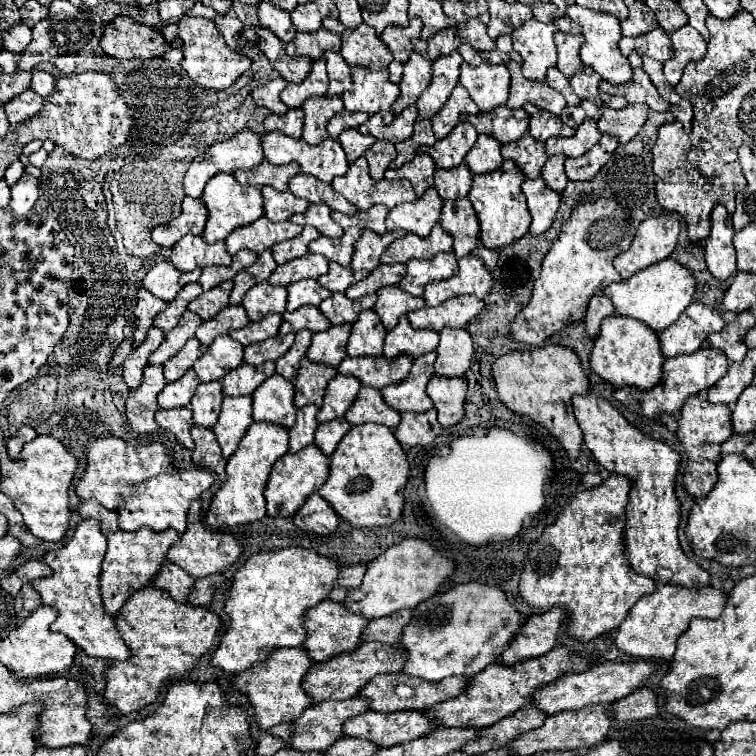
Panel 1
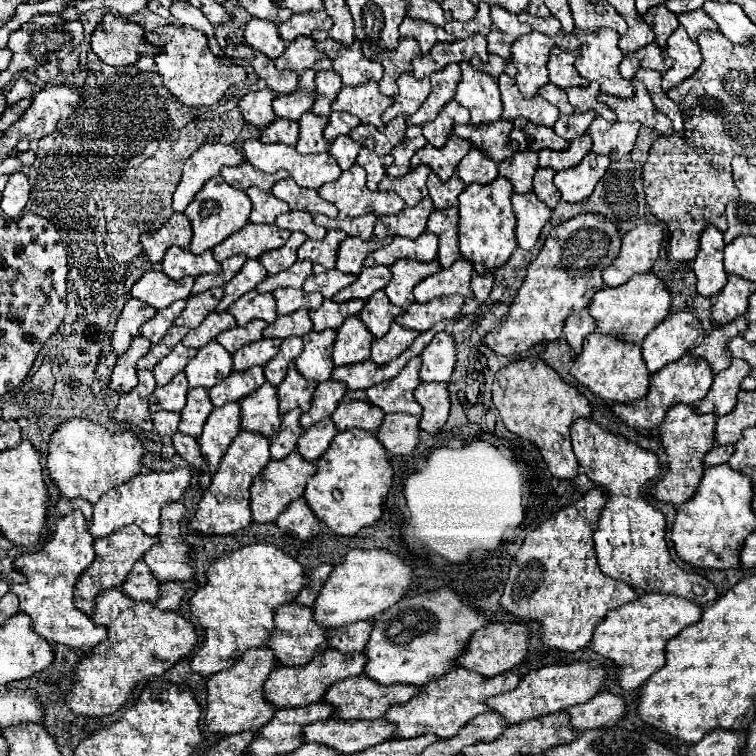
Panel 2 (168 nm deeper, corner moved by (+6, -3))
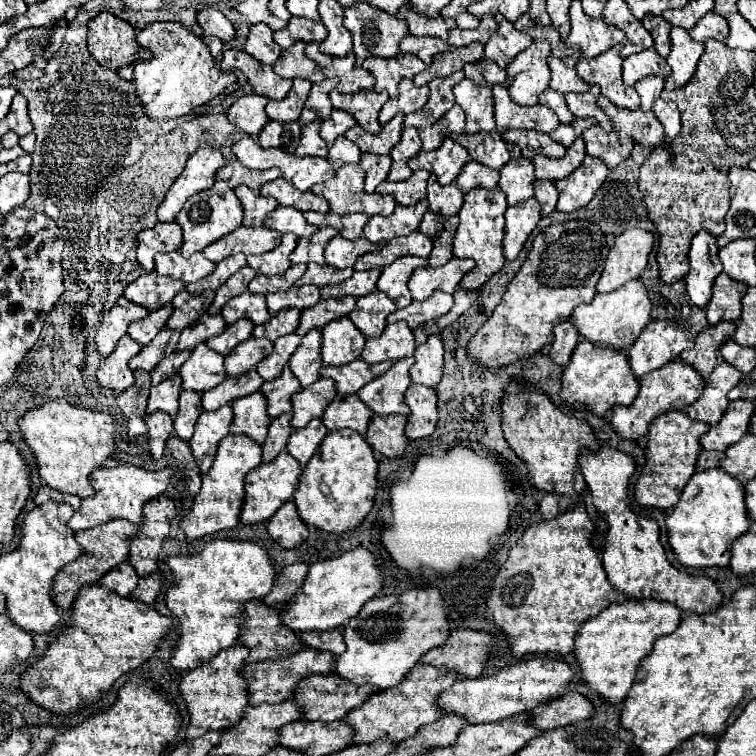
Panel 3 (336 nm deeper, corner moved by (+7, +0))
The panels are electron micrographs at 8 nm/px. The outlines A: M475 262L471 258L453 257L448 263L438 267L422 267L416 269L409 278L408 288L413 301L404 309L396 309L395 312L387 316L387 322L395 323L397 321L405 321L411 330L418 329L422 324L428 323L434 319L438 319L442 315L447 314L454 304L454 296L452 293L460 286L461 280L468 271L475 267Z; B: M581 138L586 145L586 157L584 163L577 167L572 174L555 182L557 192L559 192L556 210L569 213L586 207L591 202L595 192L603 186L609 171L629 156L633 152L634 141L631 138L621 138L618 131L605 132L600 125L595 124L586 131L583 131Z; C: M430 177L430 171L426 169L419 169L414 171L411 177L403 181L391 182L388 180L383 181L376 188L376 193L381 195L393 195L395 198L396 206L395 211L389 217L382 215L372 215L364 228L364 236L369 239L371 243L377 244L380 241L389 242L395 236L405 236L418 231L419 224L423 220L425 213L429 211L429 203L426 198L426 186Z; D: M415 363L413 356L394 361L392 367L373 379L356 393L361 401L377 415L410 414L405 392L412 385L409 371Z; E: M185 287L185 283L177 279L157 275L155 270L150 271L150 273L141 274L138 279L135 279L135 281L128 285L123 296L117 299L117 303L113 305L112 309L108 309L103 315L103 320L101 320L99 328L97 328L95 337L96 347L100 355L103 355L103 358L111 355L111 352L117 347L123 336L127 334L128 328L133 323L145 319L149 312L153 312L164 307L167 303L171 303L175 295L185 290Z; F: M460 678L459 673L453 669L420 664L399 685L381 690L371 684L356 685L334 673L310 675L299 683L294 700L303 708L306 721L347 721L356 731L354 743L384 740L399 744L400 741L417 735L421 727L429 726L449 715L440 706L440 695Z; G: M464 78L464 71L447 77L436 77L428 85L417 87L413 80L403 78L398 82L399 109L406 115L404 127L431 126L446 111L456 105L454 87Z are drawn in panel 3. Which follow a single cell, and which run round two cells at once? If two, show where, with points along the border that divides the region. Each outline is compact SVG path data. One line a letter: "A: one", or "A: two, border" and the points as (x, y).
A: two, border (451, 293), (437, 289), (423, 300), (413, 300)
B: two, border (586, 155), (598, 157), (609, 170)
C: two, border (425, 198), (421, 198), (414, 204), (398, 205)
D: one
E: two, border (123, 296), (144, 306), (149, 311)
F: two, border (382, 690), (373, 692), (360, 705), (354, 707), (344, 717), (345, 719)
G: two, border (428, 85), (429, 94), (426, 101), (417, 110), (406, 115)

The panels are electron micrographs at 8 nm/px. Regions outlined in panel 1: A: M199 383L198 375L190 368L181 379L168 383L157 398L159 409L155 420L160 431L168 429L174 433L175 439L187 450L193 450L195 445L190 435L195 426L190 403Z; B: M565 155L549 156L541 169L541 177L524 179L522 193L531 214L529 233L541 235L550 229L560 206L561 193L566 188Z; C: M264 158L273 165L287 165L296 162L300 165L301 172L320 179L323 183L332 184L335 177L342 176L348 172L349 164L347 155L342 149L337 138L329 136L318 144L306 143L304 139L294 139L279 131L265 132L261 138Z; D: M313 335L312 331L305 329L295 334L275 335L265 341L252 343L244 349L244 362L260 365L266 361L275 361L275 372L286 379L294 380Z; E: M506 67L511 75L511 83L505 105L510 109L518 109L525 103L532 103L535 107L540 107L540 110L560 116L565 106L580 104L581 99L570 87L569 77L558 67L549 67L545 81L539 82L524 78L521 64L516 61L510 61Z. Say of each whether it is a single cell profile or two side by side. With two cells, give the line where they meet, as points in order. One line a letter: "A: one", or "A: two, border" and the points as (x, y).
A: two, border (189, 407), (185, 405), (167, 409), (159, 408)
B: two, border (541, 176), (550, 188), (560, 194)
C: one
D: two, border (295, 334), (292, 344), (275, 362)
E: two, border (544, 82), (555, 88), (565, 98), (567, 105)

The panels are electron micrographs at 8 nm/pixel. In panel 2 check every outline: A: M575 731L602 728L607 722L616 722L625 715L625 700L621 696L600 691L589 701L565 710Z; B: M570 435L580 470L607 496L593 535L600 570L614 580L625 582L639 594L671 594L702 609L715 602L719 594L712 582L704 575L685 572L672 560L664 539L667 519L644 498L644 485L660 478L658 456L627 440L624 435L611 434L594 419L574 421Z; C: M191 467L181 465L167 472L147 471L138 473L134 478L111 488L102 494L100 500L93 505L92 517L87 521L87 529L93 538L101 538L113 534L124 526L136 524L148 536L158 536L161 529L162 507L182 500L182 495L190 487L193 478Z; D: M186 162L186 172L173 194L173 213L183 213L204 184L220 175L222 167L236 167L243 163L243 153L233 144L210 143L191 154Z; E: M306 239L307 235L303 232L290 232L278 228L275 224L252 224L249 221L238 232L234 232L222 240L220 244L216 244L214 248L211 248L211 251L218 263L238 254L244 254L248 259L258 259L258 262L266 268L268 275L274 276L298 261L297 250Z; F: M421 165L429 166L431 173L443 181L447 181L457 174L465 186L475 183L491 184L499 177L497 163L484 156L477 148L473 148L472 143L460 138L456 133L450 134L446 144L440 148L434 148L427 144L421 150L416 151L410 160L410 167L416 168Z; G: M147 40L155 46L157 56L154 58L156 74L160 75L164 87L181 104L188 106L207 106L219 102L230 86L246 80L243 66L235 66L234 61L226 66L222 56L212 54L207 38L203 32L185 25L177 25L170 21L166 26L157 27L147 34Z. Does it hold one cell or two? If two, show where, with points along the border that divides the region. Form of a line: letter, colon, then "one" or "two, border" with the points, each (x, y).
A: one
B: one
C: one
D: one
E: two, border (291, 232), (282, 245), (265, 251), (256, 258)
F: two, border (472, 147), (457, 164), (456, 173)
G: one

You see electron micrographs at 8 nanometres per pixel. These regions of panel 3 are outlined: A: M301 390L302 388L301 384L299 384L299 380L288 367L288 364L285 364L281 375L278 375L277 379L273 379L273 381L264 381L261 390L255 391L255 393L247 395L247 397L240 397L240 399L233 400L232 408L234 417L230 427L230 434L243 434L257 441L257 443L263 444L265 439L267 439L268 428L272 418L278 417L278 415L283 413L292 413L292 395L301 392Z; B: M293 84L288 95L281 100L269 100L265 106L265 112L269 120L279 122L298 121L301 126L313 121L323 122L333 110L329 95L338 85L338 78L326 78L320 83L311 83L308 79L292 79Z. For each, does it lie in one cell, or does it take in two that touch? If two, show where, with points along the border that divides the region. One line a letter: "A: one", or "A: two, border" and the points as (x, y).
A: two, border (261, 390), (266, 398), (266, 411), (272, 417)
B: two, border (312, 83), (305, 102), (298, 120)

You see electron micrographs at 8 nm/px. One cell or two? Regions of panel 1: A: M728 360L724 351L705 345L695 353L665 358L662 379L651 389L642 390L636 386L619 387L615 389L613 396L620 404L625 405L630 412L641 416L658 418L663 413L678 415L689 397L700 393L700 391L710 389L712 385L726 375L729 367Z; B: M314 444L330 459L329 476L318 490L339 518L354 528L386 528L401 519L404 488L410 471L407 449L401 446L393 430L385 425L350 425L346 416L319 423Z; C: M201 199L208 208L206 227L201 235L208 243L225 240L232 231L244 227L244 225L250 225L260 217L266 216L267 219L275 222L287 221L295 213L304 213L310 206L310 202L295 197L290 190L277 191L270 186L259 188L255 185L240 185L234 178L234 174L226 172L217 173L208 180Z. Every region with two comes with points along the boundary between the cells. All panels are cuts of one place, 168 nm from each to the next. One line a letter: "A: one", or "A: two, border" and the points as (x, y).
A: one
B: two, border (353, 426), (339, 440), (329, 458)
C: two, border (261, 188), (263, 202), (264, 215)

